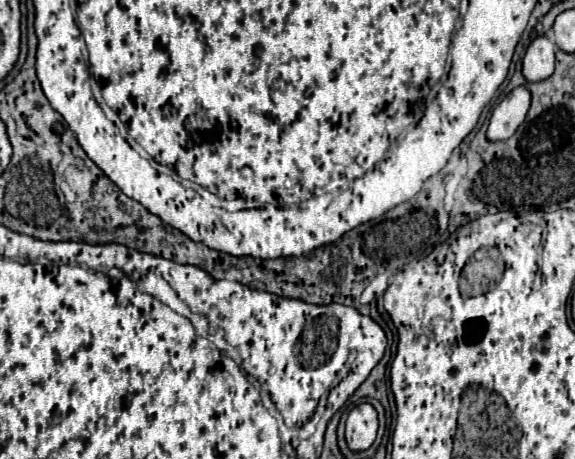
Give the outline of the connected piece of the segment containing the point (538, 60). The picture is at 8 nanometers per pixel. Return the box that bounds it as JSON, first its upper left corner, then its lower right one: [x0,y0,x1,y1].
[522,37,554,83]

